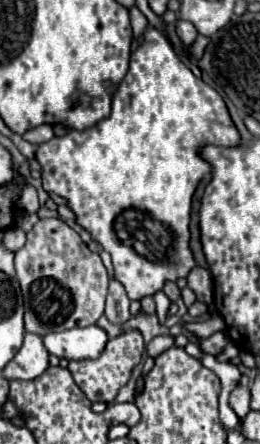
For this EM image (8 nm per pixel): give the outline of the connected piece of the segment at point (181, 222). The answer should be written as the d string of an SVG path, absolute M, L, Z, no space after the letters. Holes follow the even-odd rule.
M149 26L144 32L144 44L140 44L140 48L130 56L130 70L114 92L110 118L82 132L70 130L66 136L52 138L38 146L36 160L42 164L44 190L66 198L68 206L76 212L76 222L86 228L106 252L110 252L114 278L126 288L132 300L154 296L168 280L176 282L178 278L186 278L196 266L190 250L188 226L196 186L212 170L212 166L200 156L202 146L208 144L238 146L240 132L236 130L222 96L206 82L196 78L176 56L164 34ZM130 210L146 210L152 218L166 224L176 238L176 256L168 256L166 260L144 258L136 246L130 244Z

